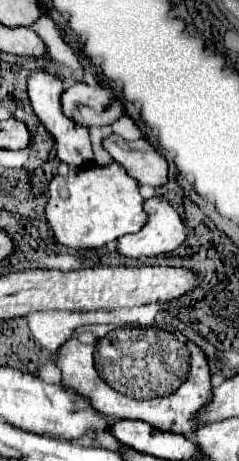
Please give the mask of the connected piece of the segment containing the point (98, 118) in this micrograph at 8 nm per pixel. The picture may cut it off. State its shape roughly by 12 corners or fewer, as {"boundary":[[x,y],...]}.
{"boundary":[[77,82],[61,104],[85,126],[113,124],[125,114],[115,90]]}

